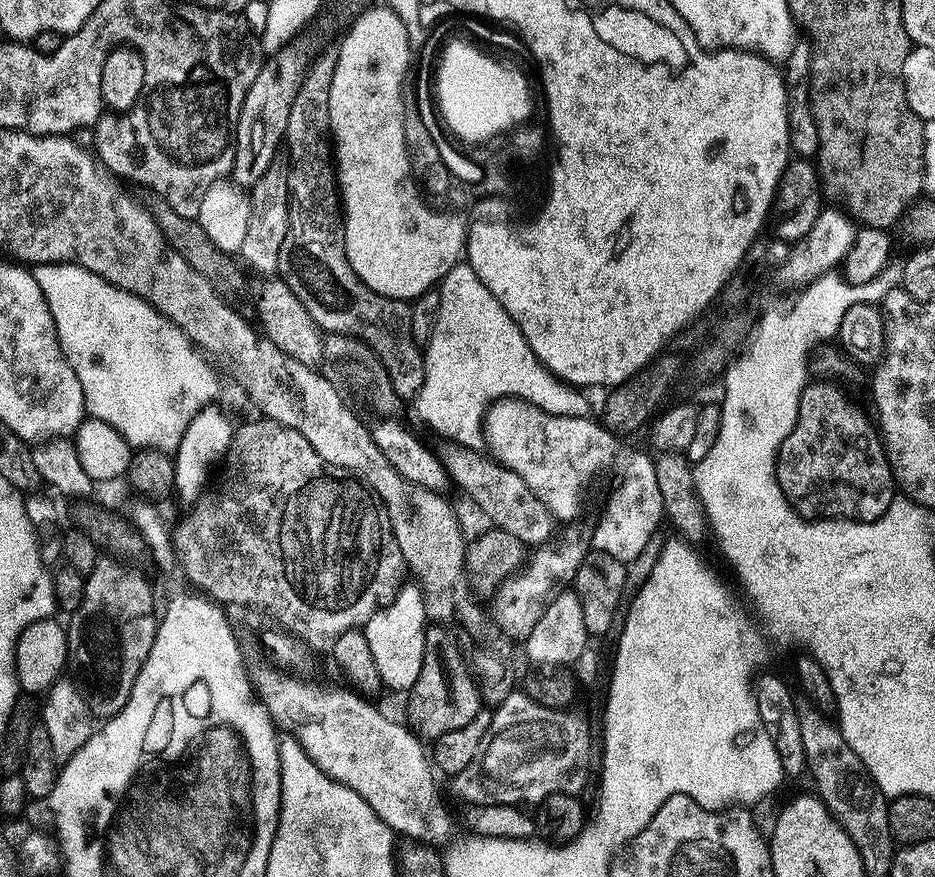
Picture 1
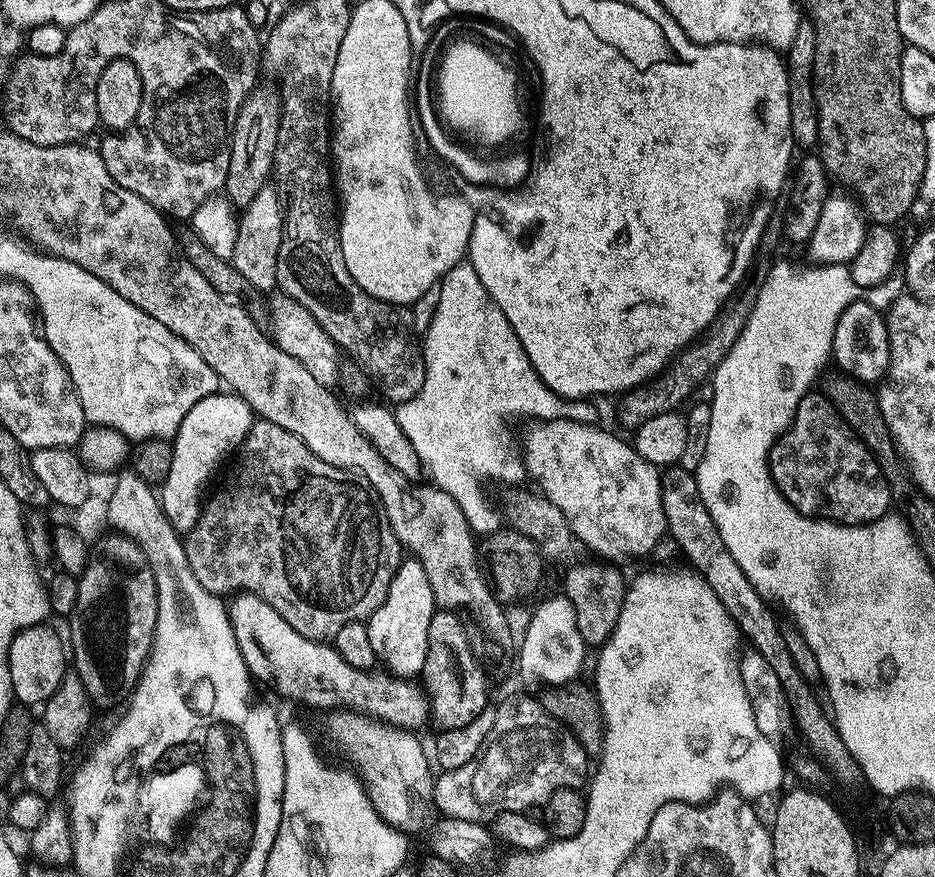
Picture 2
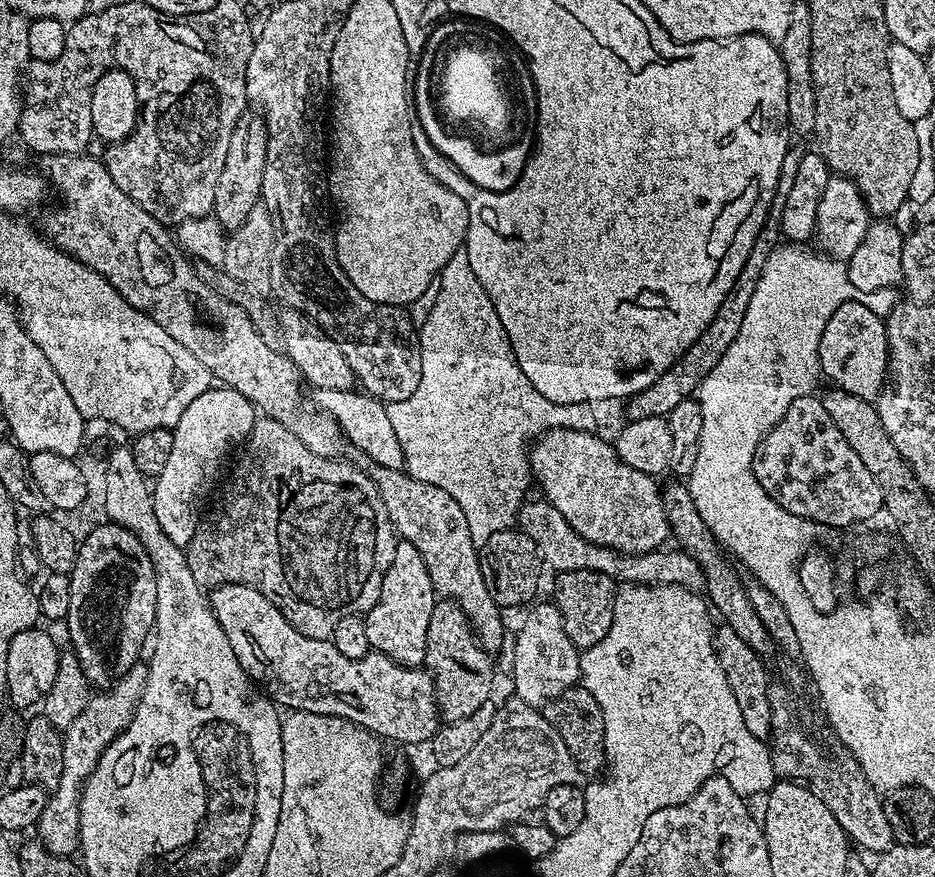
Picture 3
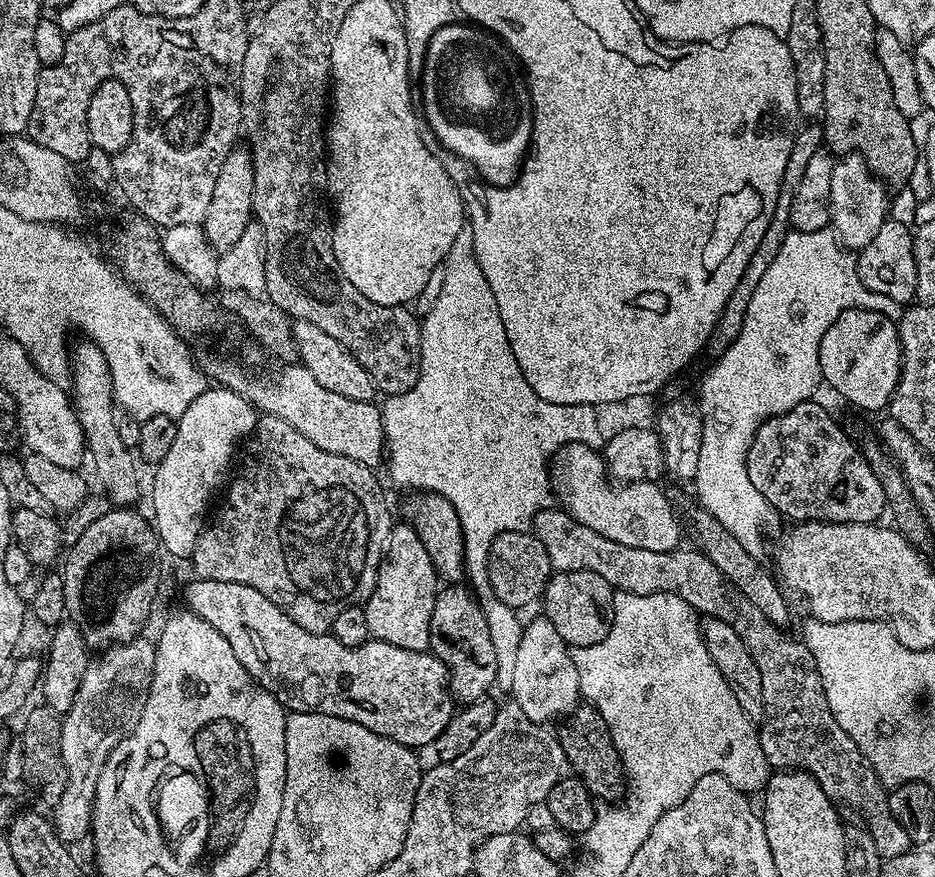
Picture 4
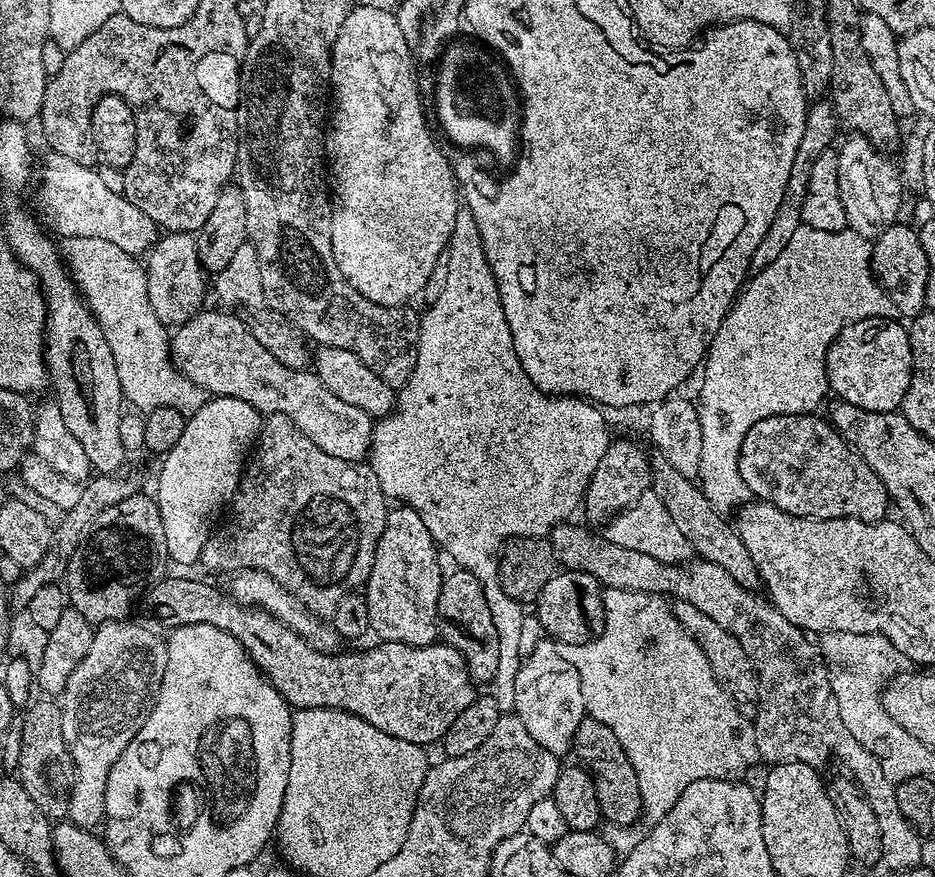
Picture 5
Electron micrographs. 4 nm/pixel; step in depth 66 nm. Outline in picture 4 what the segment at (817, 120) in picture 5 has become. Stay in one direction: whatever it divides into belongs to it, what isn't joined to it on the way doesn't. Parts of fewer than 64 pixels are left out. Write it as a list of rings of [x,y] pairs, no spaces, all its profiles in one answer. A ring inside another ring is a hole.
[[[805,123],[803,127],[797,131],[796,137],[794,138],[794,146],[790,150],[790,162],[786,162],[786,174],[782,178],[780,197],[776,203],[772,221],[766,230],[766,234],[762,234],[762,242],[758,242],[758,250],[750,258],[750,262],[746,266],[746,270],[742,274],[738,286],[734,286],[734,294],[730,294],[730,298],[726,302],[724,315],[720,317],[720,320],[716,324],[716,329],[712,332],[710,348],[713,348],[713,353],[719,354],[725,352],[734,342],[734,338],[738,338],[738,334],[742,330],[742,322],[746,318],[746,306],[750,306],[750,298],[754,294],[758,282],[762,282],[762,274],[766,274],[770,262],[774,262],[778,250],[782,250],[782,242],[786,242],[786,238],[788,237],[792,223],[792,219],[790,218],[792,193],[798,190],[798,182],[802,182],[802,173],[806,170],[806,162],[810,162],[810,157],[813,156],[815,152],[821,151],[823,144],[824,130],[819,123]]]

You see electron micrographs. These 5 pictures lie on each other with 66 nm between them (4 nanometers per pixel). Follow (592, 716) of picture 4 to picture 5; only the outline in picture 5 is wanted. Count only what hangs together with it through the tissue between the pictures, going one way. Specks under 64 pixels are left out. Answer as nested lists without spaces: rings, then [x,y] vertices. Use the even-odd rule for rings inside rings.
[[[586,718],[578,726],[572,739],[571,751],[581,765],[588,769],[594,778],[594,786],[598,790],[600,814],[605,821],[609,820],[612,826],[632,826],[641,819],[644,807],[642,806],[642,790],[638,790],[638,774],[626,758],[626,750],[622,750],[622,742],[614,735],[614,730],[606,726],[606,722],[598,722]]]

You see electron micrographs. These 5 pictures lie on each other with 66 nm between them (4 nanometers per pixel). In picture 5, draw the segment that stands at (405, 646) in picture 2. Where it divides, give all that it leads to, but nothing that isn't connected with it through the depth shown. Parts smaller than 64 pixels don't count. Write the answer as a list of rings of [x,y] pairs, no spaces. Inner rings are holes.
[[[407,506],[389,507],[384,529],[378,538],[374,566],[370,570],[366,591],[363,593],[364,601],[367,602],[370,610],[369,629],[373,633],[377,632],[381,641],[398,642],[410,646],[437,643],[436,607],[442,579],[439,555],[441,556],[441,553],[438,551],[436,540],[430,534],[430,530],[426,530],[426,522],[422,522],[422,518],[415,510]]]

